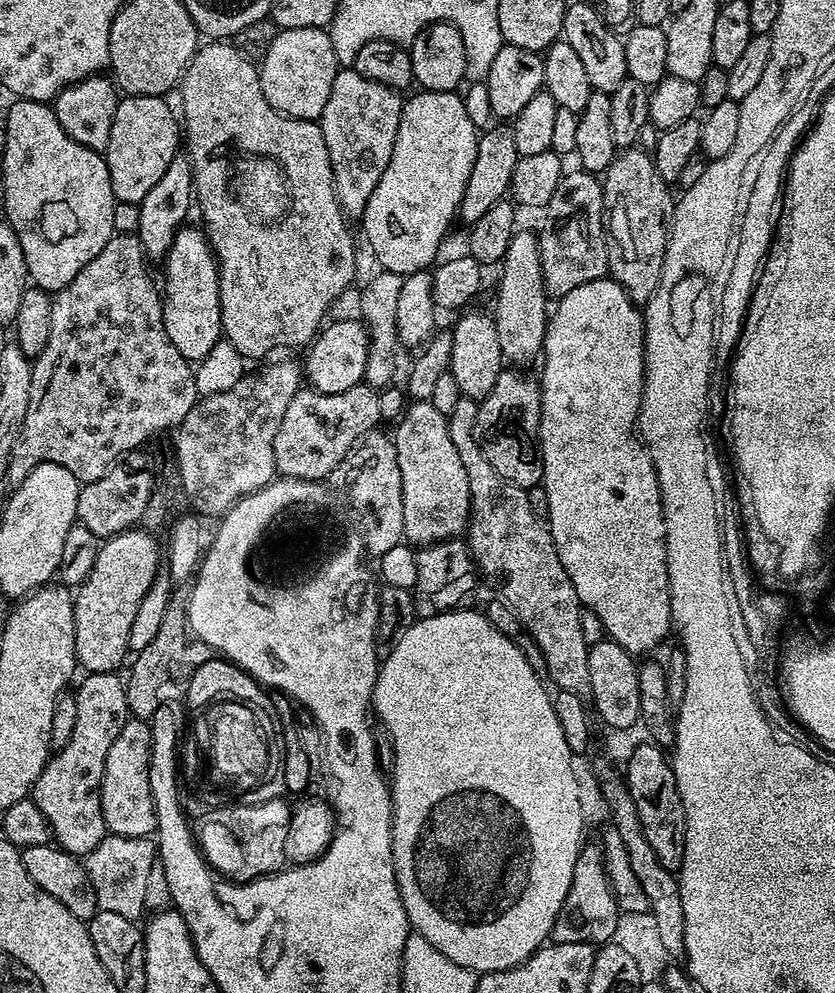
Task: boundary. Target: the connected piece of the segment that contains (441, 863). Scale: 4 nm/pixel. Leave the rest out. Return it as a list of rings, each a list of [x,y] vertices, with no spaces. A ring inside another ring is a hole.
[[[449,610],[440,612],[437,616],[426,616],[417,619],[416,623],[410,626],[410,630],[406,630],[406,634],[402,634],[402,638],[398,638],[398,646],[387,649],[386,655],[388,657],[385,660],[383,657],[376,673],[376,685],[372,691],[370,708],[378,724],[378,719],[380,719],[381,726],[388,731],[388,736],[392,739],[392,772],[390,768],[390,787],[392,789],[392,861],[394,862],[396,885],[400,888],[402,906],[406,906],[406,918],[411,931],[417,936],[426,938],[426,942],[430,942],[430,946],[434,946],[434,950],[442,950],[442,954],[446,954],[446,958],[450,958],[450,962],[458,962],[458,966],[466,966],[471,972],[483,974],[510,970],[514,966],[521,964],[523,960],[529,960],[539,948],[545,947],[546,941],[552,935],[554,922],[558,918],[558,910],[562,910],[562,902],[566,902],[566,894],[570,892],[570,878],[574,878],[574,866],[578,862],[578,854],[585,843],[586,837],[584,837],[584,808],[580,805],[580,784],[576,781],[576,768],[572,765],[574,753],[570,750],[570,746],[566,746],[566,737],[562,735],[562,726],[558,726],[558,714],[554,714],[552,696],[550,692],[544,689],[545,681],[538,674],[534,674],[534,670],[530,670],[530,662],[526,662],[526,654],[522,654],[522,650],[518,650],[518,646],[514,646],[514,642],[510,642],[510,638],[506,638],[506,634],[499,632],[484,617],[483,611],[460,611]]]

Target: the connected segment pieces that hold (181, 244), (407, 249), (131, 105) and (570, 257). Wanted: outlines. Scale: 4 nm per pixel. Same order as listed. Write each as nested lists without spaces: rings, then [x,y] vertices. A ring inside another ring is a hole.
[[[185,226],[176,231],[168,255],[163,257],[164,321],[166,334],[174,342],[178,354],[190,362],[198,362],[222,338],[222,314],[220,313],[220,267],[208,245],[203,227]]]
[[[423,90],[417,93],[417,96],[409,95],[403,101],[398,138],[394,138],[394,154],[390,154],[390,162],[386,165],[382,178],[378,178],[378,186],[374,186],[374,194],[370,194],[370,202],[366,202],[362,217],[364,236],[368,239],[377,262],[397,278],[431,269],[434,261],[441,255],[440,243],[452,220],[454,224],[457,219],[462,194],[466,194],[466,181],[470,178],[470,169],[474,167],[478,139],[477,126],[466,114],[463,95]]]
[[[124,96],[123,99],[117,103],[116,109],[114,110],[114,126],[110,126],[110,142],[108,143],[108,149],[105,150],[105,152],[102,153],[104,161],[108,163],[108,169],[110,170],[110,186],[114,190],[114,194],[116,195],[117,201],[121,204],[140,204],[142,202],[142,198],[146,198],[146,194],[150,194],[150,190],[154,187],[155,184],[158,183],[159,180],[162,178],[162,174],[166,174],[166,166],[170,166],[170,162],[174,162],[174,158],[178,155],[178,149],[176,147],[181,147],[182,144],[182,128],[181,125],[178,123],[178,116],[177,113],[174,111],[172,113],[172,108],[170,105],[168,105],[169,101],[165,99],[163,96]]]
[[[580,168],[567,171],[560,177],[557,190],[546,209],[546,222],[538,232],[540,261],[544,291],[553,299],[560,299],[586,282],[603,279],[608,273],[608,243],[604,219],[604,189],[601,181],[591,172]]]

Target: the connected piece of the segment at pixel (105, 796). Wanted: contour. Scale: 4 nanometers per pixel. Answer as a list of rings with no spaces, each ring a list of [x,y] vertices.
[[[130,718],[118,730],[118,738],[106,754],[106,770],[102,774],[100,801],[109,833],[126,838],[151,837],[156,830],[156,807],[150,784],[150,742],[154,732],[147,719]]]

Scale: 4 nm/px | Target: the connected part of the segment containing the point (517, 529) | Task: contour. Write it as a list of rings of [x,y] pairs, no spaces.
[[[461,396],[454,410],[447,417],[451,441],[454,442],[455,449],[462,458],[466,477],[469,478],[471,515],[467,523],[466,543],[469,552],[472,553],[472,563],[478,569],[479,575],[483,579],[485,576],[500,591],[497,592],[499,599],[506,601],[512,607],[514,614],[518,614],[522,626],[534,638],[534,642],[538,642],[546,658],[547,679],[553,680],[559,691],[578,694],[585,698],[591,697],[590,662],[588,661],[590,646],[582,638],[580,621],[582,605],[574,590],[574,582],[570,582],[558,558],[558,550],[554,546],[552,533],[546,527],[545,521],[532,512],[525,489],[514,486],[509,480],[503,480],[494,470],[494,466],[486,462],[486,454],[482,454],[474,434],[477,407],[477,401],[471,400],[469,396]]]

